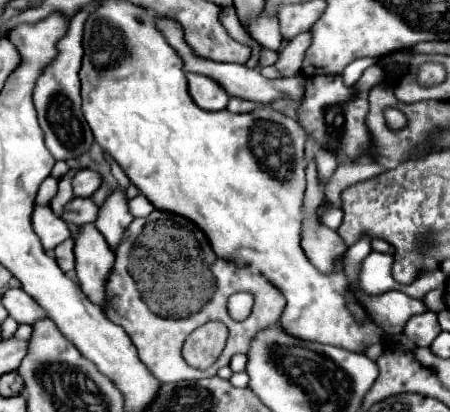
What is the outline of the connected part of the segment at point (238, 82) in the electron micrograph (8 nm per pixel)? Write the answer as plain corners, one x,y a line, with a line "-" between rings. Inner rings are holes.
156,19
156,25
160,27
160,31
164,33
166,41
170,47
174,47
174,51
184,59
184,71
190,71
190,73
200,73
200,75
206,75
214,81
218,81
226,93
230,97
240,97
240,99
248,99
248,101
254,101
254,103
270,103
270,101
276,101
276,99
302,99
304,97
304,79
300,75
296,77
286,77
286,79
266,79
260,75
258,69
248,69
246,65
234,65
234,63
214,63
214,61
208,61
208,59
200,59
194,55
194,51
190,51
190,47
186,45
184,37
182,37
182,29
178,23
174,23
172,19

